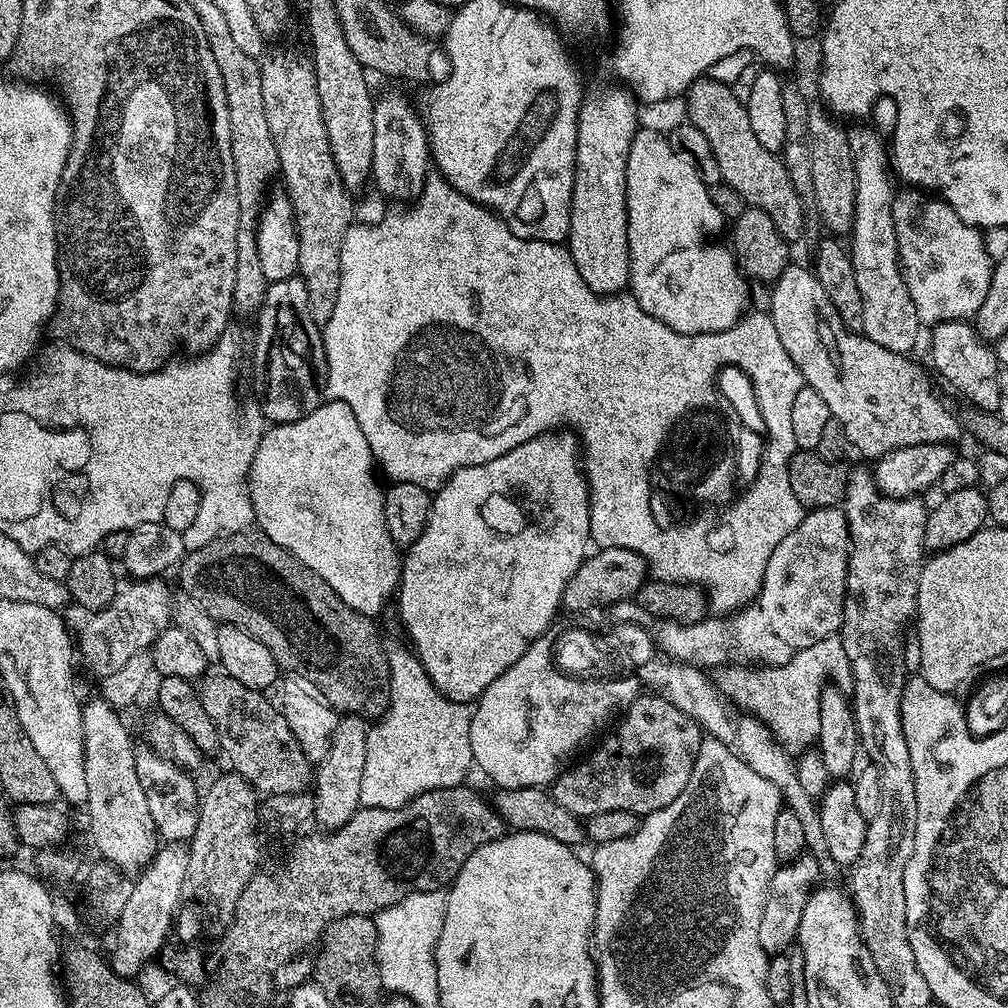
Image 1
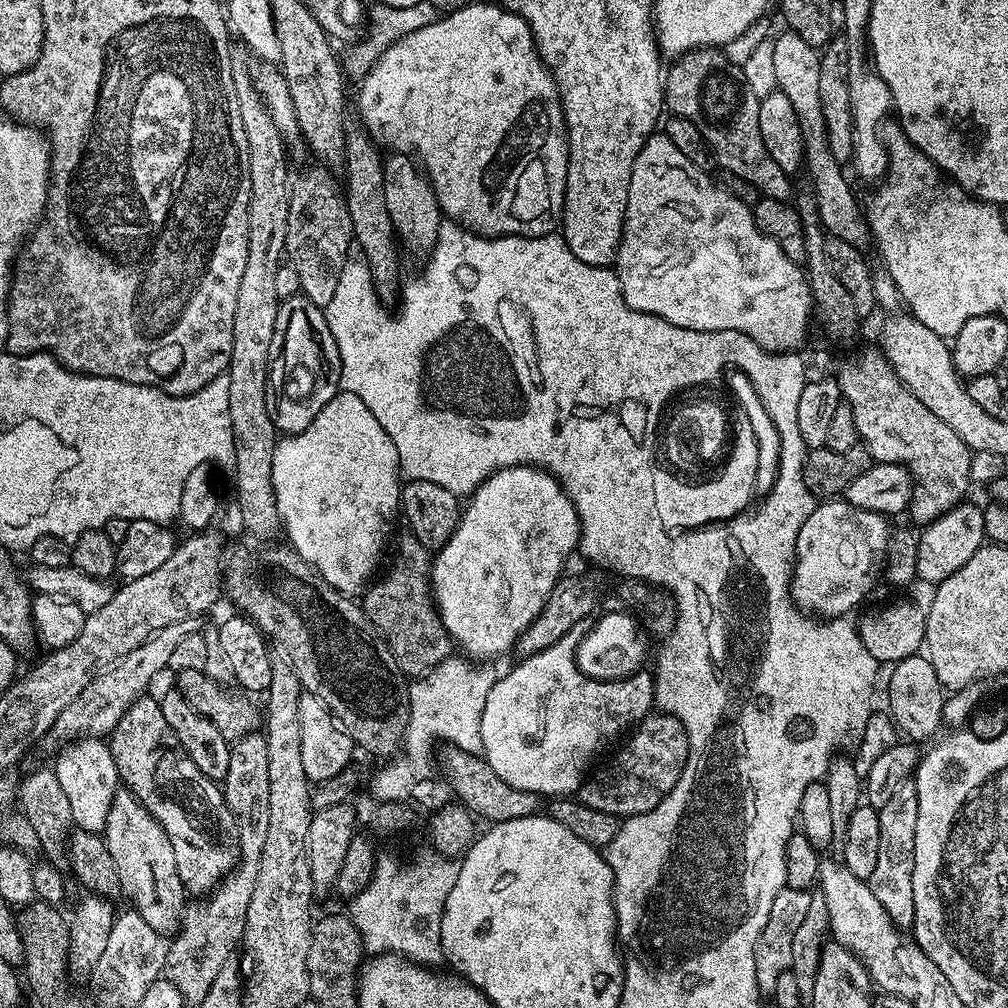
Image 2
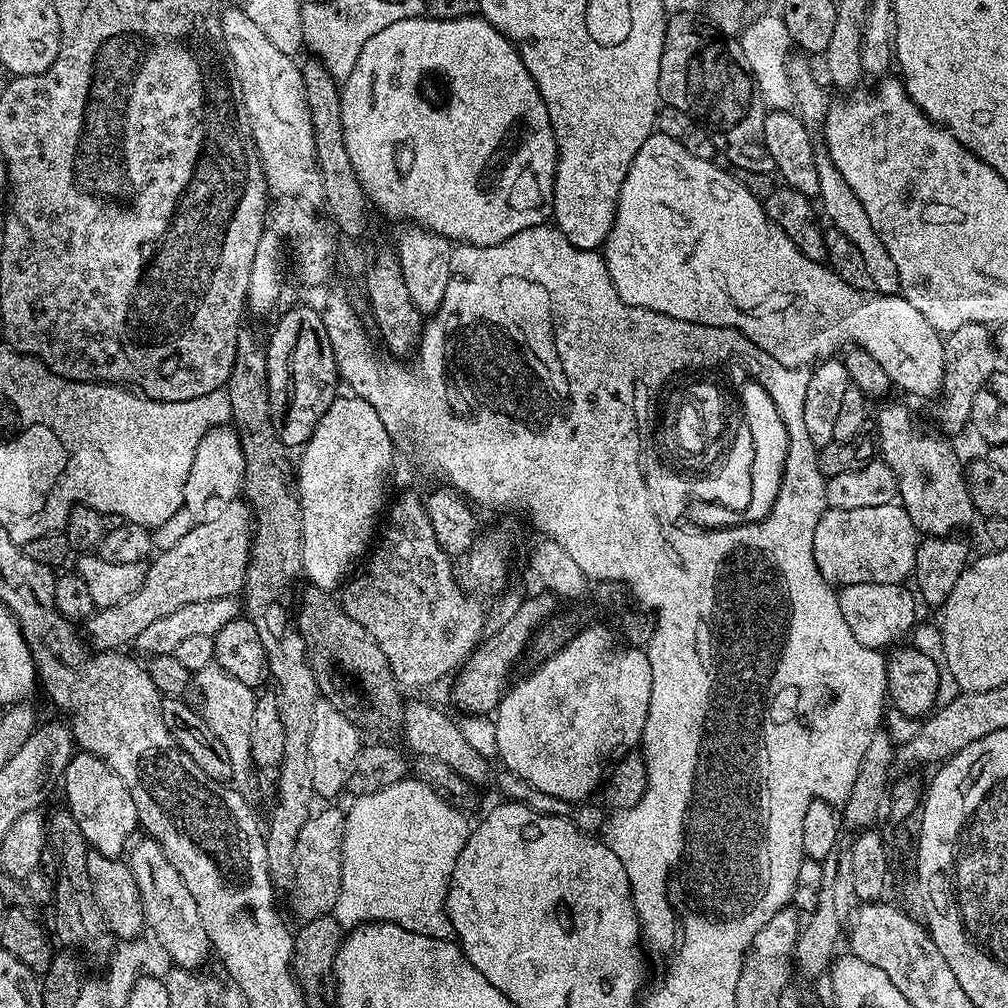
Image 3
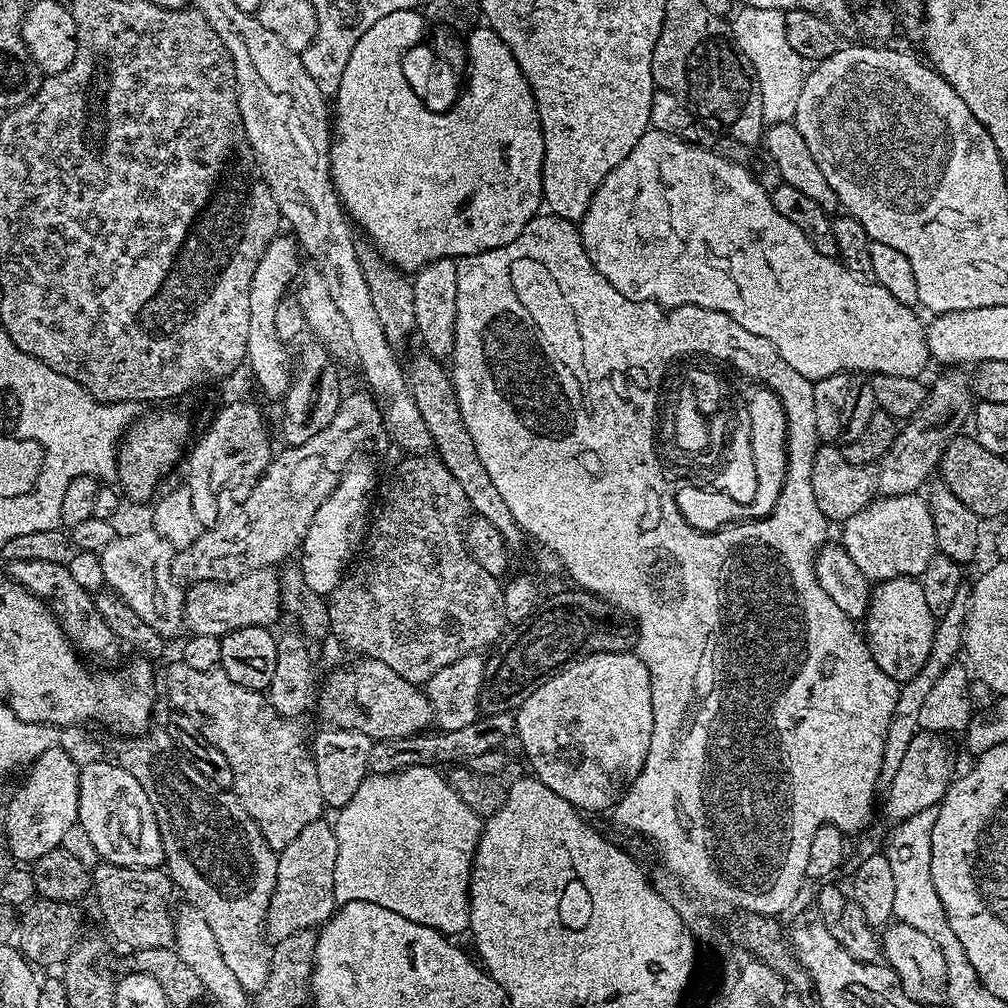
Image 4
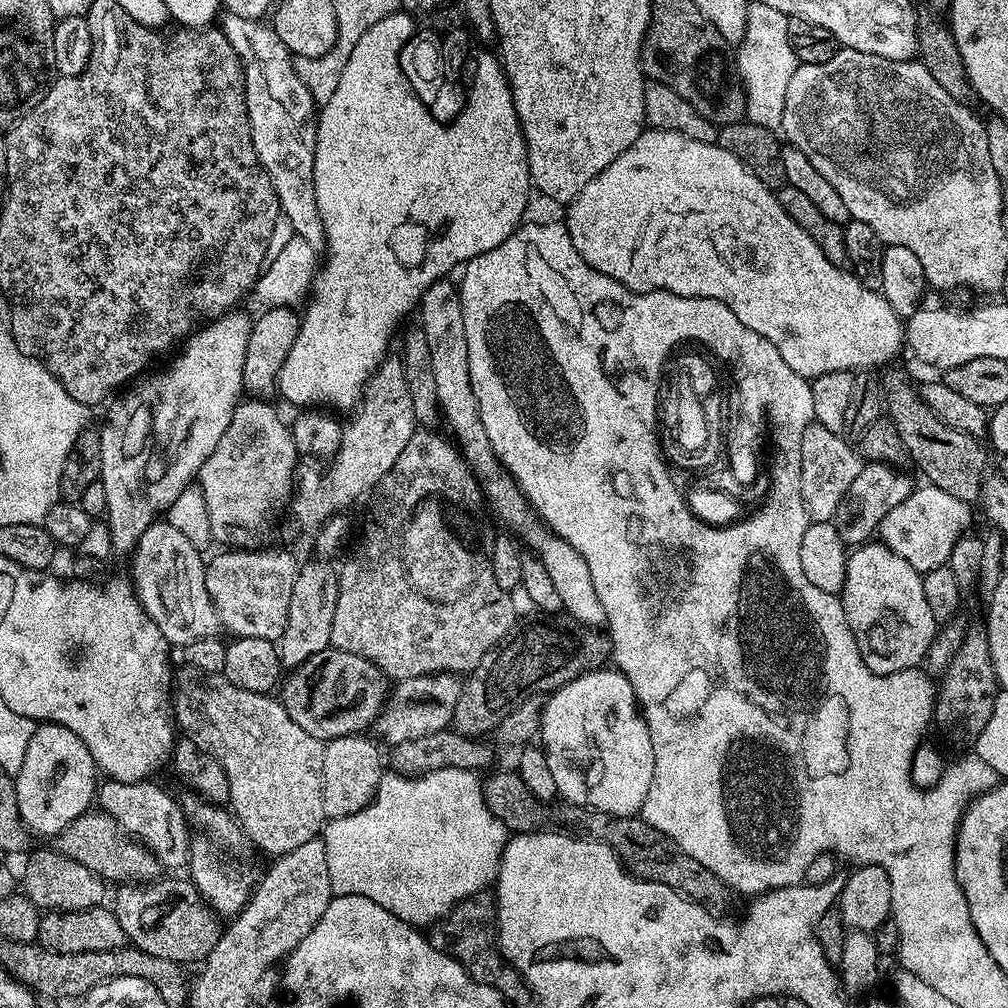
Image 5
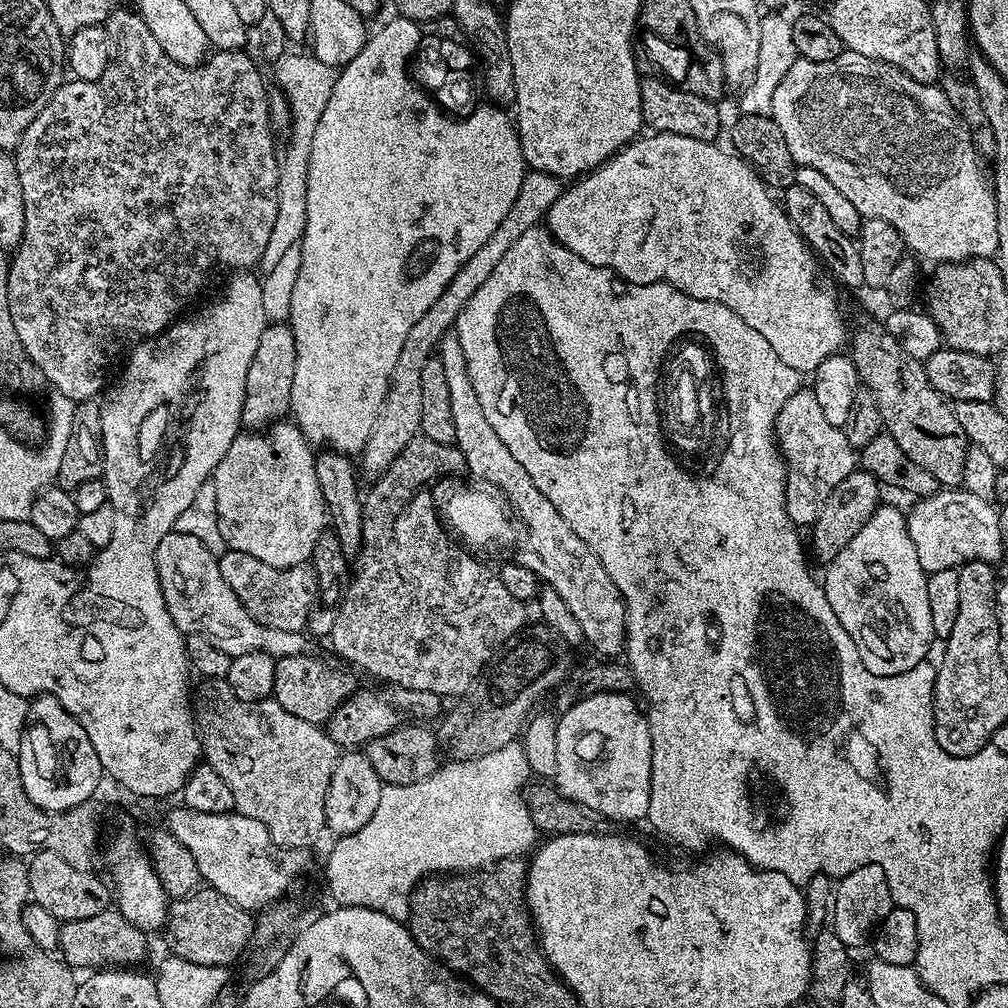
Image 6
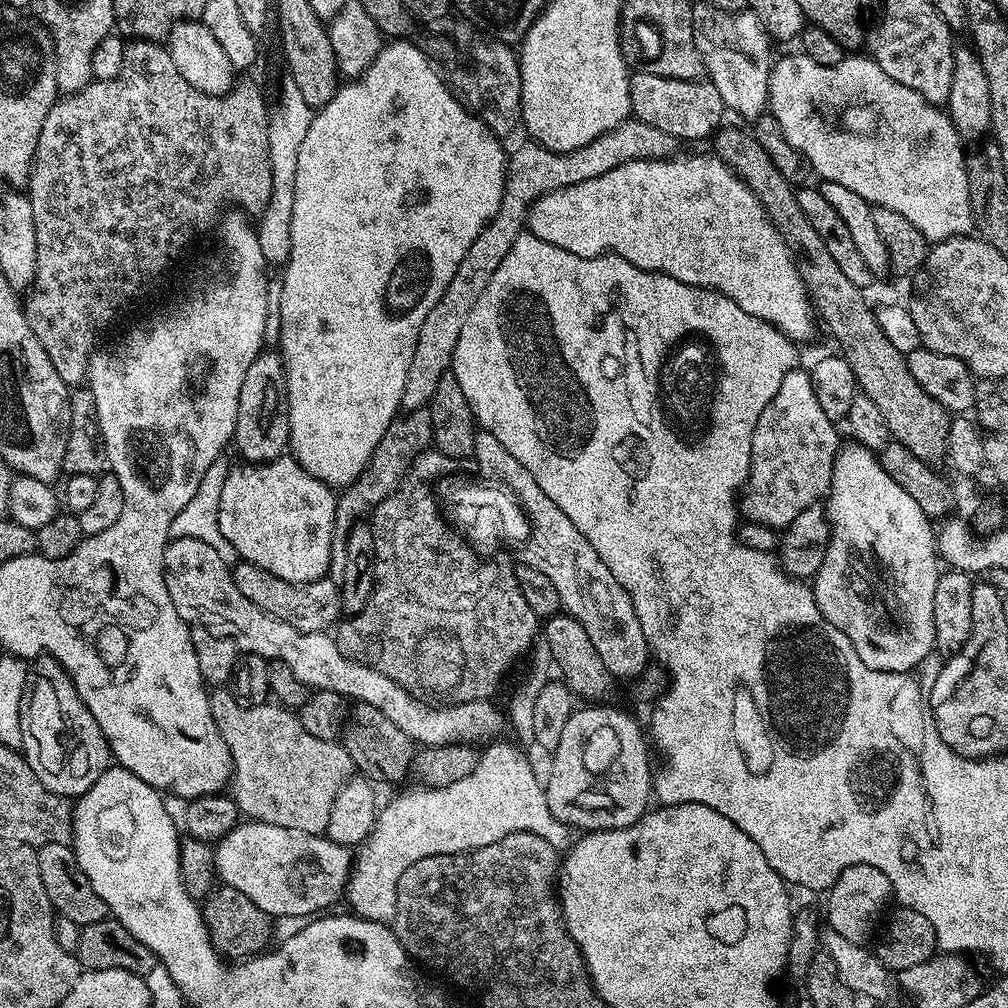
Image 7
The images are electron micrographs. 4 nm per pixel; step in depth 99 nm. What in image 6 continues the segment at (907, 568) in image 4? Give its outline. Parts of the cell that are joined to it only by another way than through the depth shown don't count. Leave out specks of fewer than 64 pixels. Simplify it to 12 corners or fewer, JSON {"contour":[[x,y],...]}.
{"contour":[[937,490],[906,516],[925,572],[999,562],[992,500]]}

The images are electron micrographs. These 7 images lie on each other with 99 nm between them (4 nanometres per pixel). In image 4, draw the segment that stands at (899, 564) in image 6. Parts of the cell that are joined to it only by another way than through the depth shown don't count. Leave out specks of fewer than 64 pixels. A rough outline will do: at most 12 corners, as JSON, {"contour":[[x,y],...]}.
{"contour":[[919,579],[871,589],[862,628],[892,680],[926,664],[937,621]]}

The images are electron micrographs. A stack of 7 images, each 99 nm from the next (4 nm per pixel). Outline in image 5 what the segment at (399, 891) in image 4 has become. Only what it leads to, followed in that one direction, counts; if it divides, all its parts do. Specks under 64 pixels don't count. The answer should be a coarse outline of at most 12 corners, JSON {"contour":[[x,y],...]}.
{"contour":[[471,768],[381,775],[322,829],[333,896],[443,921],[508,828]]}

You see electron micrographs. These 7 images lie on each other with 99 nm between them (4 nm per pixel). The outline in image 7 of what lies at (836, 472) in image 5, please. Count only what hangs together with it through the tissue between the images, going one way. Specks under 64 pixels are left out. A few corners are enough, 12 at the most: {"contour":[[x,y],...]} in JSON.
{"contour":[[803,367],[758,418],[745,521],[821,503],[842,439]]}

